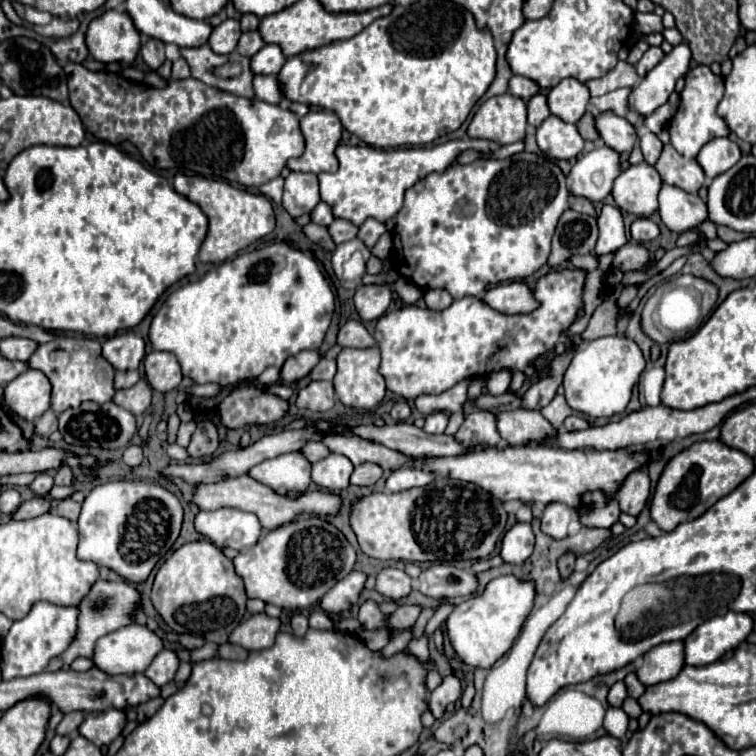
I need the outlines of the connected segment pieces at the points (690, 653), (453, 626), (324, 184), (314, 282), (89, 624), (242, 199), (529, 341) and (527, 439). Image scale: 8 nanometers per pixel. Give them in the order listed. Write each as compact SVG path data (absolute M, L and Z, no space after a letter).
M741 612L715 616L693 630L685 640L685 664L705 666L731 652L753 632L753 618Z
M513 574L493 578L481 594L471 596L465 602L457 604L455 610L449 614L447 632L453 650L465 664L473 668L491 668L513 646L515 638L523 628L525 618L533 610L533 600L535 600L533 580L521 580Z
M451 140L445 144L437 144L433 148L395 148L395 150L379 150L367 144L361 146L337 146L335 156L339 160L339 170L333 174L317 174L319 180L319 196L325 204L331 206L335 218L343 218L361 226L365 218L375 218L379 222L387 222L393 218L401 206L405 192L425 178L431 172L443 172L453 164L459 152L473 148L483 154L497 150L497 142L489 140Z
M279 242L261 250L243 252L233 260L213 266L197 282L189 282L171 292L151 320L149 340L155 350L173 352L181 364L183 376L191 378L195 384L213 382L235 386L237 382L255 380L269 366L281 368L289 356L301 350L317 350L331 324L333 308L335 296L315 258Z
M97 580L91 588L91 592L83 598L83 602L79 604L79 630L77 636L73 640L73 644L69 646L69 650L65 650L61 656L53 658L47 666L47 670L59 670L61 666L69 666L77 656L85 656L91 658L93 656L93 646L97 642L97 638L123 628L127 624L131 624L129 612L133 610L133 606L139 604L139 592L125 580L117 580L117 582L105 582L105 580Z
M185 174L175 176L173 188L181 196L195 202L209 220L209 230L207 230L207 236L199 250L201 262L223 262L223 260L235 256L239 250L247 248L251 242L263 238L265 234L269 234L275 228L273 206L261 194L255 196L255 194L237 190L221 180L207 180L201 176L185 176Z
M581 268L551 270L537 278L531 290L539 308L529 314L501 314L479 298L467 296L455 300L441 312L403 306L401 310L381 316L375 326L375 340L381 350L379 372L387 382L387 390L405 400L415 400L421 394L441 394L465 378L487 376L505 368L523 372L527 378L539 376L543 366L535 366L537 356L553 352L561 332L565 332L577 320L577 312L583 310L585 280L587 270Z
M511 410L497 414L497 428L501 438L511 446L543 444L555 434L555 428L537 410Z

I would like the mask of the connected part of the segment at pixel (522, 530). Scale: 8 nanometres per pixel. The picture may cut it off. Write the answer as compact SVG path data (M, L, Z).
M527 522L513 524L501 540L501 558L509 564L523 564L533 552L533 530Z

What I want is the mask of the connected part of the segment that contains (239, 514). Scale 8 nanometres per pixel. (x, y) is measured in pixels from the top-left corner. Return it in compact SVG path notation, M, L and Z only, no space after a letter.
M221 508L215 512L201 510L195 516L195 530L209 538L217 548L229 546L233 550L253 546L263 532L255 514L237 508Z

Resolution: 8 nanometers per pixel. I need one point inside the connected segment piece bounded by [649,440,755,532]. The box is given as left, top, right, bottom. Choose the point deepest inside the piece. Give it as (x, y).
(692, 481)

